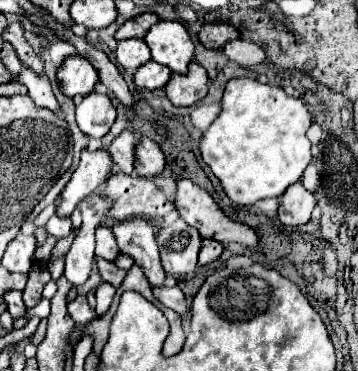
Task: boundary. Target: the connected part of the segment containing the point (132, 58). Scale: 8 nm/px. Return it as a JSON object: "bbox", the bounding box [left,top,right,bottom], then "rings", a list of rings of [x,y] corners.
{"bbox":[116,38,150,70],"rings":[[[138,38],[122,40],[118,42],[116,58],[124,70],[136,70],[142,64],[150,62],[150,48],[146,46],[144,40],[138,40]]]}

